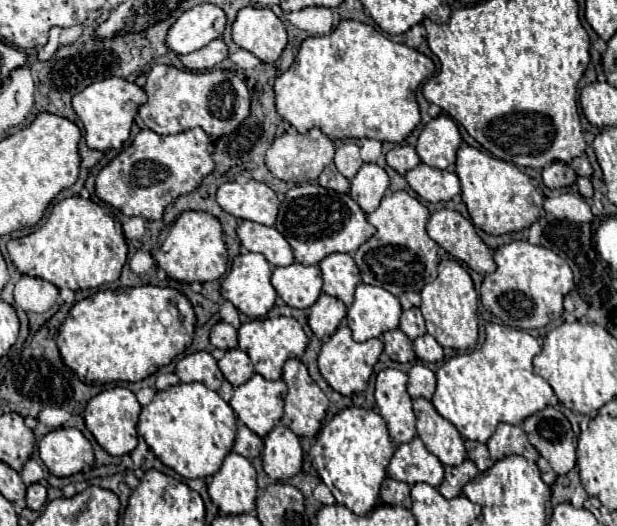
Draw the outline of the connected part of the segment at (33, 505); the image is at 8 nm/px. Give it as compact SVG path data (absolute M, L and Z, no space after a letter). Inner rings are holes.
M42 484L28 486L26 502L28 502L28 508L30 510L42 510L42 506L46 504L46 488Z

